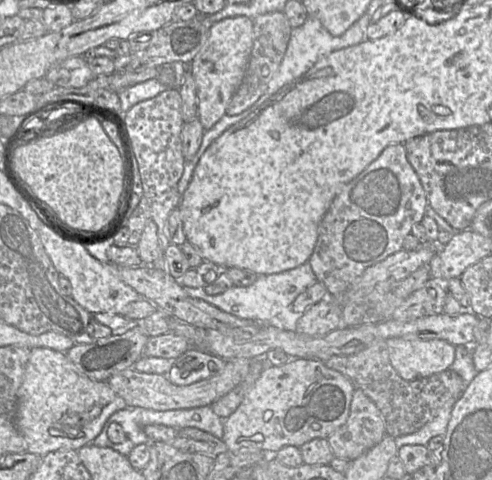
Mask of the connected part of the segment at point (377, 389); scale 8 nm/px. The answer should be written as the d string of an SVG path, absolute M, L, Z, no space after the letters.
M379 340L354 355L332 356L322 362L343 374L355 389L362 390L373 401L383 416L386 434L393 438L419 430L434 419L449 400L457 402L466 389L462 378L451 369L413 381L402 379L390 363L386 340Z

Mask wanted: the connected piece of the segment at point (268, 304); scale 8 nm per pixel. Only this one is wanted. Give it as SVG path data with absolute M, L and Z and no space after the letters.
M306 263L280 273L259 275L256 281L249 286L232 286L224 293L218 295L206 294L204 288L183 287L191 297L201 299L225 312L243 319L254 320L260 323L269 323L273 318L287 309L298 295L317 282L317 278L311 265Z

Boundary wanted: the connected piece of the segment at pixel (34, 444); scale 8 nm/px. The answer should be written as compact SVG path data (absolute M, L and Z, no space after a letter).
M36 347L31 350L22 384L18 390L15 424L26 442L26 452L45 456L57 450L79 450L100 434L105 422L116 411L126 408L125 400L117 395L107 381L94 381L81 374L65 352Z

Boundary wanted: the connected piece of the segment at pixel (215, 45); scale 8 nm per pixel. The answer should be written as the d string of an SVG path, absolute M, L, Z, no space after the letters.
M247 16L225 18L209 27L208 38L193 61L186 65L197 91L197 117L205 131L225 114L232 96L245 76L253 47L253 19Z

